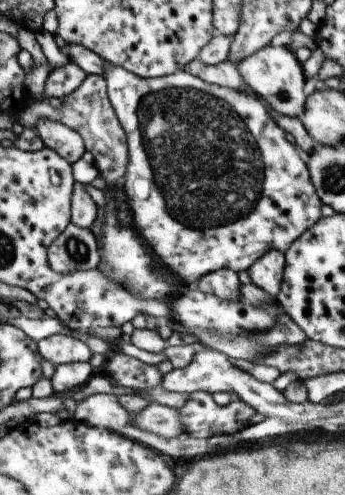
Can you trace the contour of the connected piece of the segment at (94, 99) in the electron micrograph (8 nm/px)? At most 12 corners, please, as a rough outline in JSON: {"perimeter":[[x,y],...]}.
{"perimeter":[[101,74],[61,107],[37,101],[25,129],[50,119],[77,131],[108,187],[125,175],[127,136]]}

